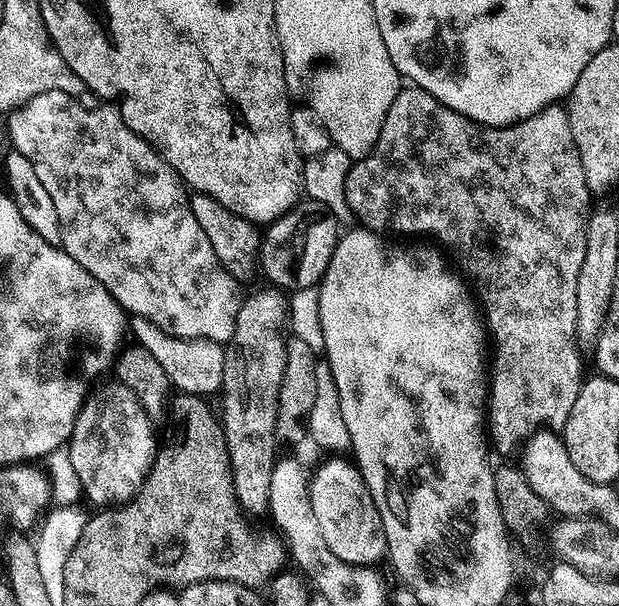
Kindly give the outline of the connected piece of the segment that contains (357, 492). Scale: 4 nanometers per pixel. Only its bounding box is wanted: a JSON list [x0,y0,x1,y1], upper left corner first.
[308,455,388,566]

